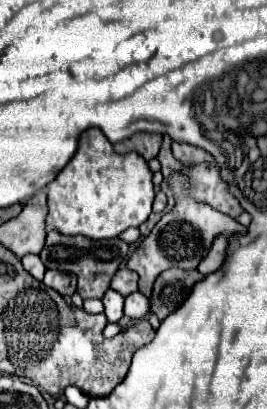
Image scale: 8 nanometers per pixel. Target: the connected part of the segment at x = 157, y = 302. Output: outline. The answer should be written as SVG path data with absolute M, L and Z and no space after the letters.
M168 269L158 275L154 283L154 291L150 297L150 311L162 321L166 315L176 311L182 301L188 297L192 285L200 281L202 275L198 271L180 271Z

